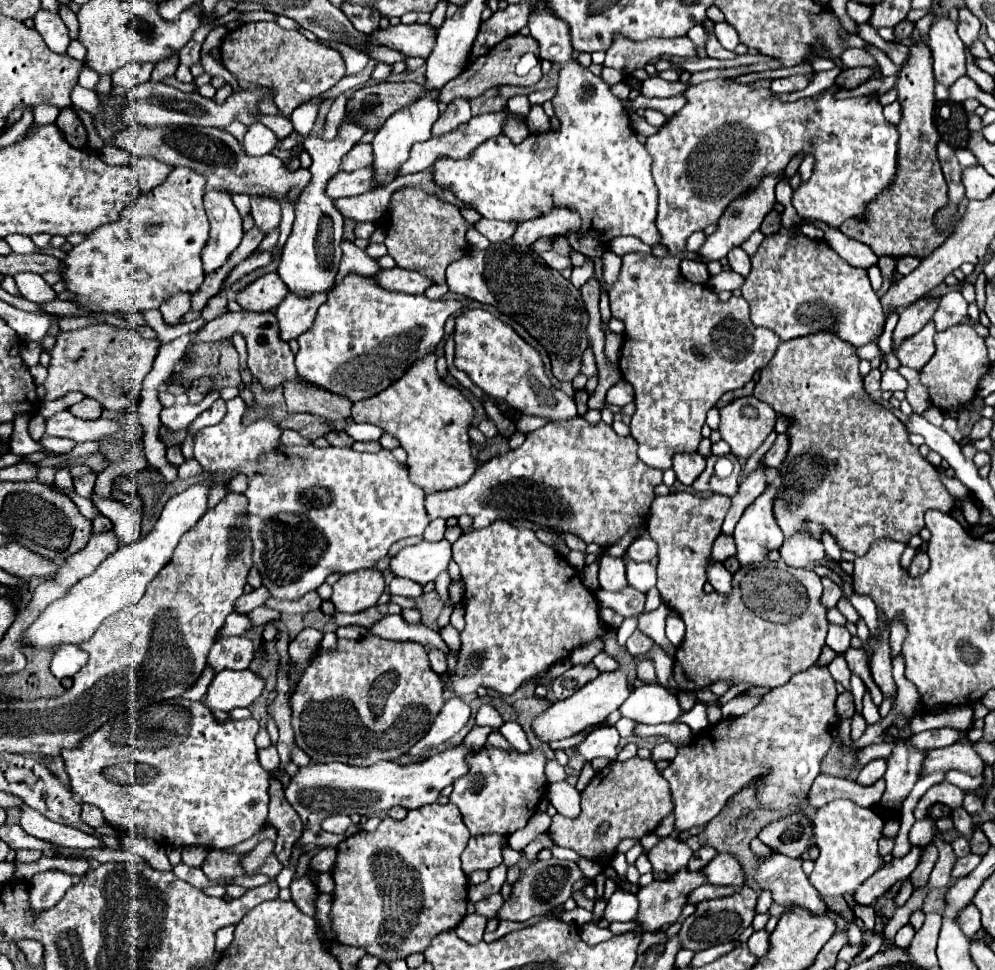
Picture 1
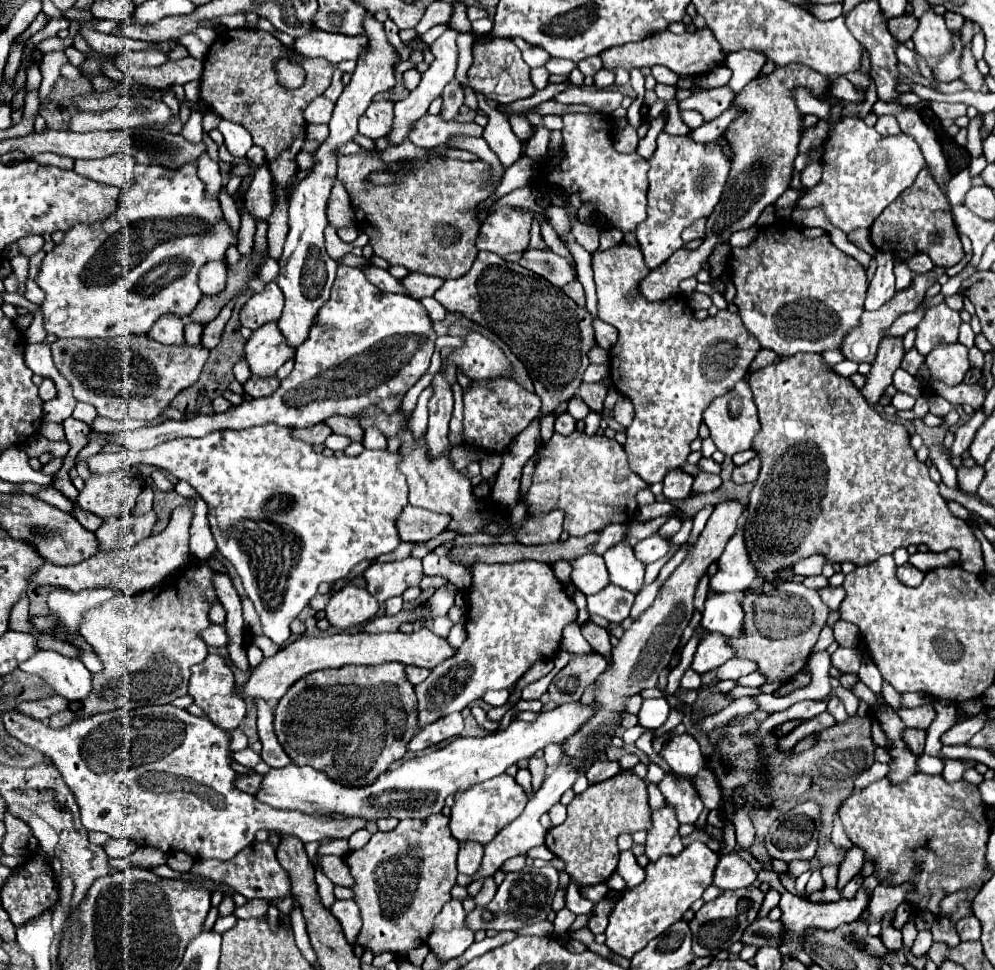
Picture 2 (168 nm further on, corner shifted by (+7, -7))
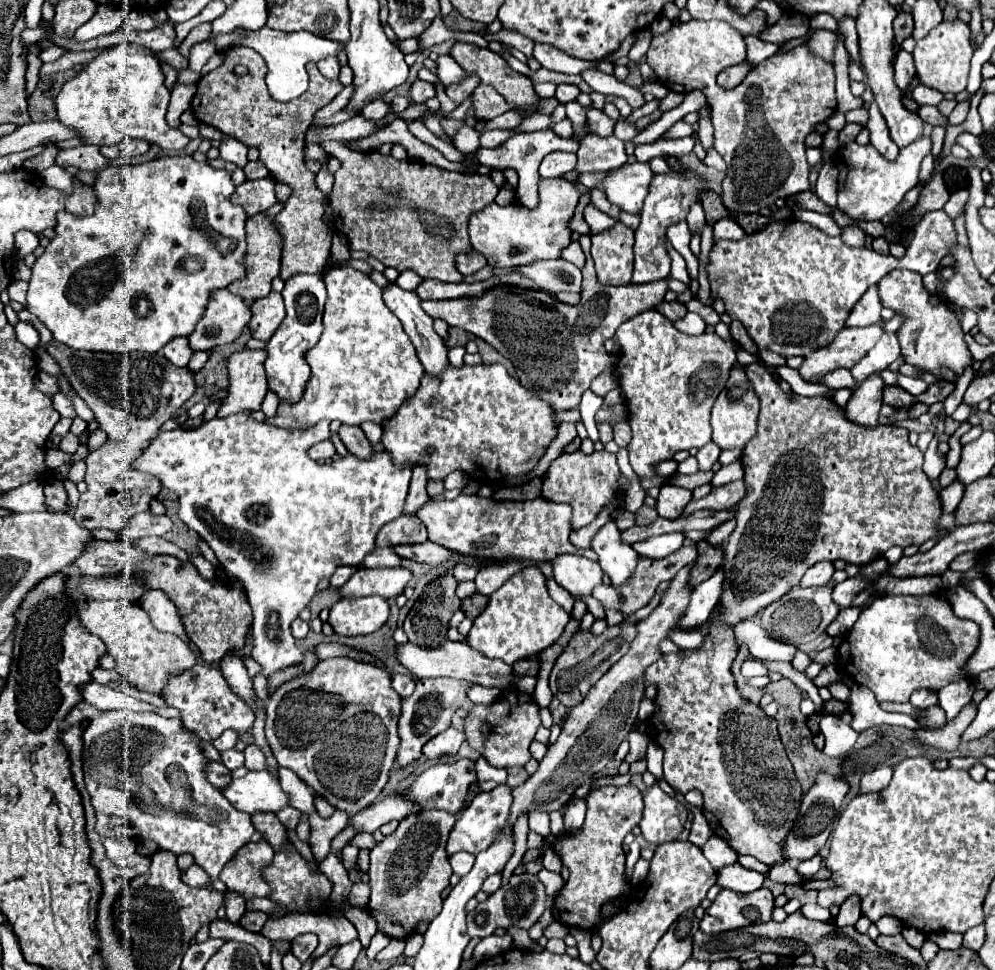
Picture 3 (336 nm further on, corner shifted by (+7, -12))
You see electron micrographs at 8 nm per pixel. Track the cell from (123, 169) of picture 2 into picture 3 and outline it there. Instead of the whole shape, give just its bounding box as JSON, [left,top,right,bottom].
[55,146,109,172]

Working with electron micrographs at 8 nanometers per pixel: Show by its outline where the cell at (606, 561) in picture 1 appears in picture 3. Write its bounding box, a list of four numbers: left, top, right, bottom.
[551,554,601,596]

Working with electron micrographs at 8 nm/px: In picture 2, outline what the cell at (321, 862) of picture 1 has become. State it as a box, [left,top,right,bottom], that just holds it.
[315,855,353,887]

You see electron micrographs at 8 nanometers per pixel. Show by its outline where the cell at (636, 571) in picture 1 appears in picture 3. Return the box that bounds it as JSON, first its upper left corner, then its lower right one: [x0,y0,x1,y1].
[591,522,639,588]

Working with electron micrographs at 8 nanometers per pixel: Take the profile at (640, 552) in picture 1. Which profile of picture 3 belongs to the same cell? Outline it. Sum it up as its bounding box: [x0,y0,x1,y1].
[633,532,685,558]

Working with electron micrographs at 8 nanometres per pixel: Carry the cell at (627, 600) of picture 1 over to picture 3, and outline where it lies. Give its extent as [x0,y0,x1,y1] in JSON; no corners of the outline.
[591,584,621,610]

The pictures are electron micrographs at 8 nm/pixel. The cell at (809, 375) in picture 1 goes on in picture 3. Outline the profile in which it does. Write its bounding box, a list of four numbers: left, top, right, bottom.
[645,364,941,866]

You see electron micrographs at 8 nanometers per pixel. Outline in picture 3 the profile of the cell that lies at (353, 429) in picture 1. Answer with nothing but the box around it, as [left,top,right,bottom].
[309,440,335,460]

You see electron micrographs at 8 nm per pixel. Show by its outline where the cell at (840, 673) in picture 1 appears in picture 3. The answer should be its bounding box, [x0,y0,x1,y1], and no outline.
[819,714,859,758]

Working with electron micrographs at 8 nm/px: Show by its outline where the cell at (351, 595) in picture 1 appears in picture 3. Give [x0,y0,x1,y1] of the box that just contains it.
[329,596,389,636]

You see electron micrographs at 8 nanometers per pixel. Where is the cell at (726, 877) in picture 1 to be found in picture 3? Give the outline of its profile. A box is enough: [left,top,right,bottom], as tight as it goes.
[717,862,765,894]

